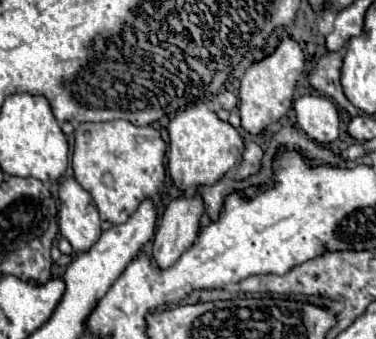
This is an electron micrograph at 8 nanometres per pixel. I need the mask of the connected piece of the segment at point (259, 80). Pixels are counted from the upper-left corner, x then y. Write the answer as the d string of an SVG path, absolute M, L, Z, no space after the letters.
M285 36L279 40L277 48L269 56L253 62L245 70L241 78L241 86L239 86L239 100L241 100L239 114L241 114L241 126L249 134L259 134L267 124L273 124L287 114L287 110L293 104L295 84L303 68L305 68L305 56L301 46L297 44L297 40Z

